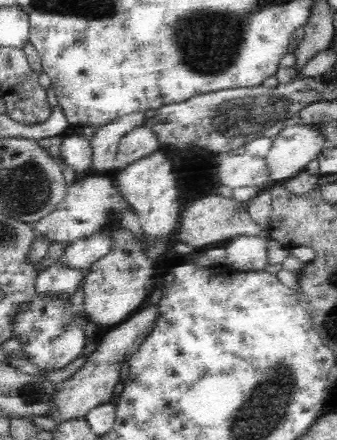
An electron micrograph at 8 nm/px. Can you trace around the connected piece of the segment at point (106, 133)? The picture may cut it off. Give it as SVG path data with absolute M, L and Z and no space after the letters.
M136 111L98 126L89 140L93 152L90 174L113 175L117 170L115 160L121 138L132 129L144 125L144 122L144 112Z

